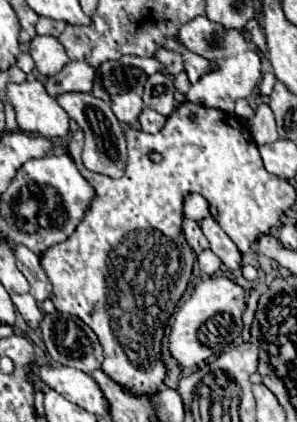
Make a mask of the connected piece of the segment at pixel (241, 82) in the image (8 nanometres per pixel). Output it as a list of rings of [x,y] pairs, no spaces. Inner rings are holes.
[[[199,16],[187,24],[183,24],[177,30],[177,40],[191,52],[209,58],[213,62],[219,64],[219,70],[205,74],[195,86],[189,88],[189,92],[185,94],[187,102],[193,104],[201,104],[205,108],[215,108],[215,110],[223,110],[227,114],[233,114],[235,110],[235,102],[239,98],[247,98],[251,96],[253,88],[257,86],[257,82],[261,80],[261,60],[257,56],[257,52],[253,52],[253,48],[249,46],[249,42],[243,38],[241,32],[237,30],[225,30],[221,24],[211,22],[205,16]]]

